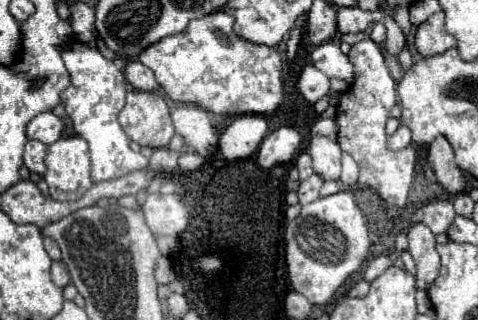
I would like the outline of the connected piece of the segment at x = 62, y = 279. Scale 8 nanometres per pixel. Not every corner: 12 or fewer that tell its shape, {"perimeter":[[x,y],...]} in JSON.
{"perimeter":[[53,261],[51,279],[65,287],[71,279],[63,261]]}

